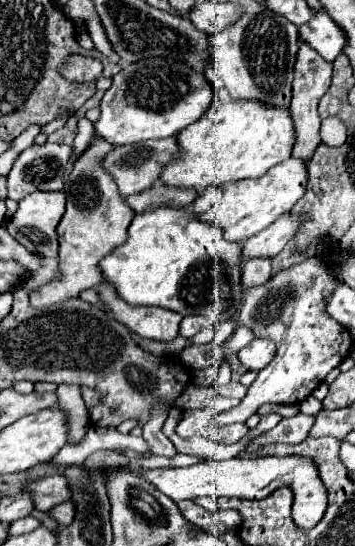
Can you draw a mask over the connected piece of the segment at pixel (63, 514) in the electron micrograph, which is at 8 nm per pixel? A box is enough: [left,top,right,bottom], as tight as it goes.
[51,503,75,525]

